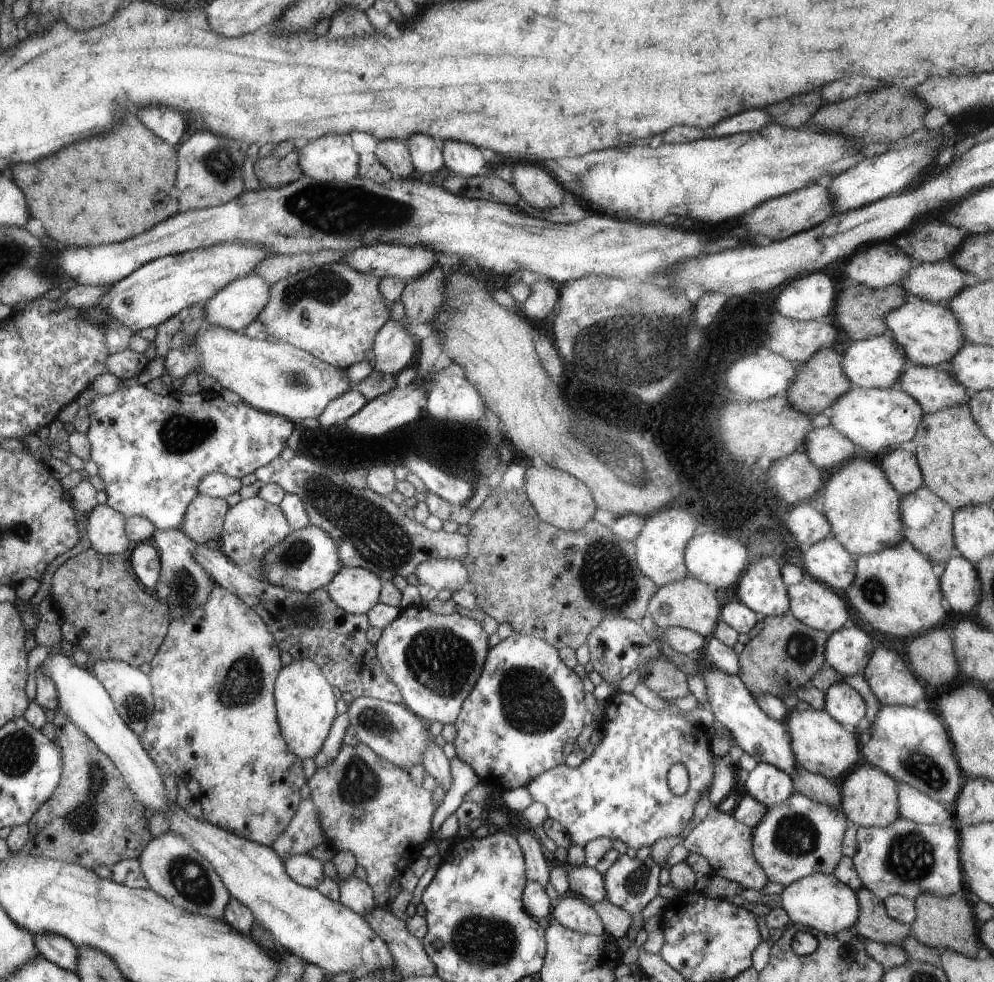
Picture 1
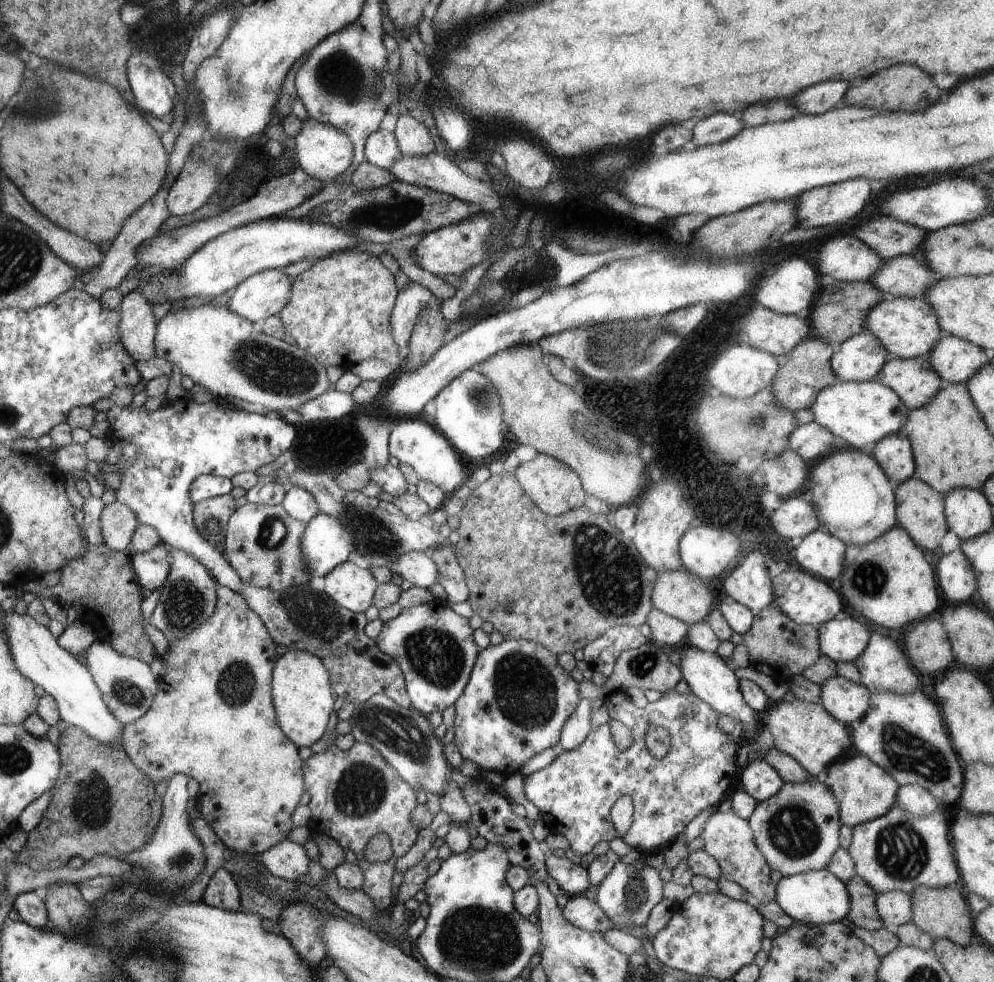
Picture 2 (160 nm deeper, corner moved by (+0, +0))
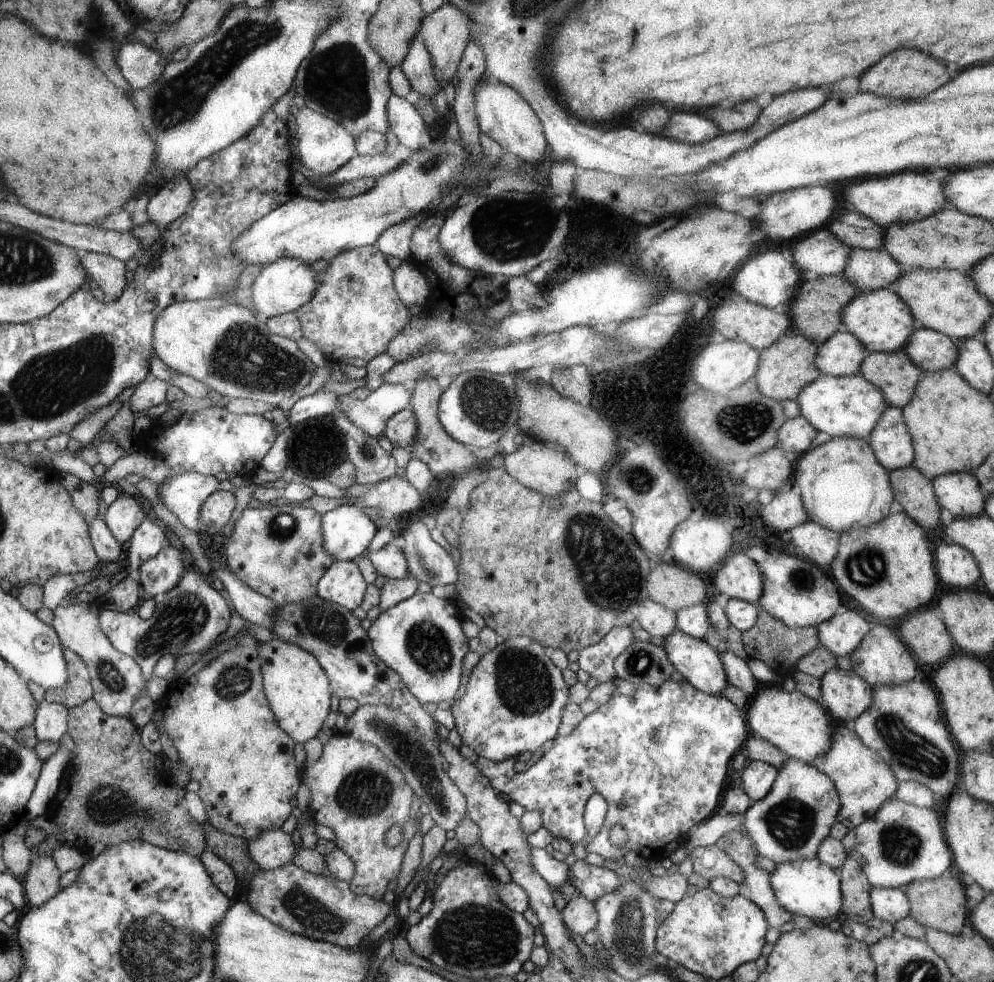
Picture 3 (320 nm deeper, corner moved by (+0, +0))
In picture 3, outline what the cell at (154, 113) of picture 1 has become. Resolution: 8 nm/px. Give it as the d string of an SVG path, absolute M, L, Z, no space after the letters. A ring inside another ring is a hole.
M138 42L120 46L115 62L126 82L134 90L154 86L154 82L164 74L164 68L168 64L168 60L160 54Z

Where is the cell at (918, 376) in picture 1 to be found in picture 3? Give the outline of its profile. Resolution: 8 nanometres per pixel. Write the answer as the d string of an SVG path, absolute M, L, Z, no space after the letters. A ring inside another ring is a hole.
M906 352L869 353L860 366L859 375L875 388L880 388L886 402L894 408L904 408L916 392L922 370L910 360Z

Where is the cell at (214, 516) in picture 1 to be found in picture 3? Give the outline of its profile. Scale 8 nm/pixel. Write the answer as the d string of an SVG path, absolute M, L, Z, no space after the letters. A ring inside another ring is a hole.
M214 492L202 505L199 513L200 533L204 533L208 538L212 538L216 533L223 534L223 528L228 524L232 513L236 508L235 494L232 492Z

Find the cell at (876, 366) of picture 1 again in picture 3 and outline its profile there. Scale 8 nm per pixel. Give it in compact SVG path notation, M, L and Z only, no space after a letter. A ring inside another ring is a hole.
M845 329L818 345L816 368L825 376L846 377L859 374L869 352L854 334Z

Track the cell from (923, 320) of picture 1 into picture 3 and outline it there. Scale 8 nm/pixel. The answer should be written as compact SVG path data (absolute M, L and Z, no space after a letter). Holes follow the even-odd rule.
M890 288L862 293L860 297L856 296L852 304L846 304L846 308L842 308L840 318L842 318L844 329L854 334L866 346L866 351L869 353L898 352L899 349L903 351L912 332L918 330L908 304Z

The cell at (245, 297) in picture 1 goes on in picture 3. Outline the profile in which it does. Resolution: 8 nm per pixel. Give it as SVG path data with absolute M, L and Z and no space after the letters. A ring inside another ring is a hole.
M282 258L262 268L252 284L250 309L267 318L282 316L288 312L298 311L298 308L313 300L316 292L317 275L306 262L298 258Z

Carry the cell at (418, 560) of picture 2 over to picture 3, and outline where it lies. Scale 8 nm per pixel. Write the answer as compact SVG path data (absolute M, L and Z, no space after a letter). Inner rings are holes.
M386 544L378 552L365 552L367 558L374 564L374 569L378 575L388 579L402 579L410 577L408 572L408 562L404 552L394 544Z

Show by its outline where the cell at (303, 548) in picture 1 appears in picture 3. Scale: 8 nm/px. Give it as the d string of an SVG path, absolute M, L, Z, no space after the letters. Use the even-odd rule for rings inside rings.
M342 504L322 516L322 548L333 561L357 561L377 531L376 522L359 504Z

